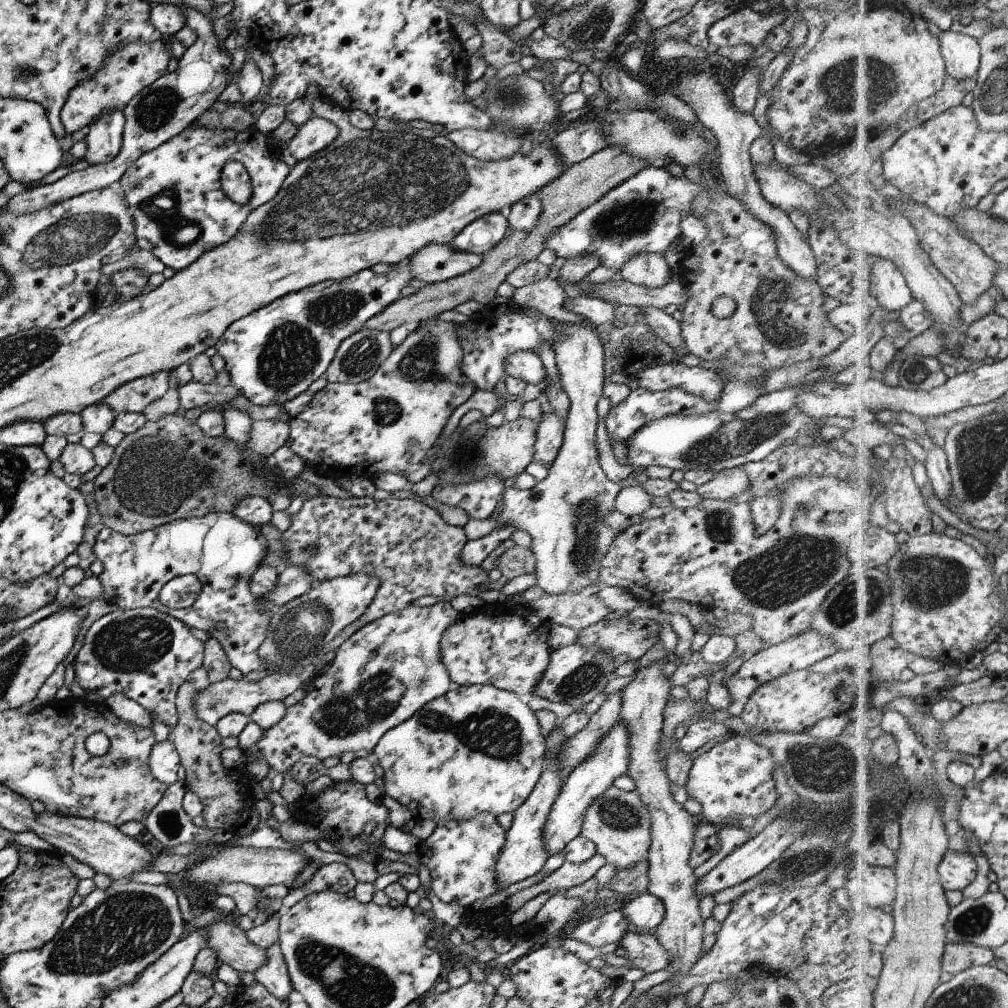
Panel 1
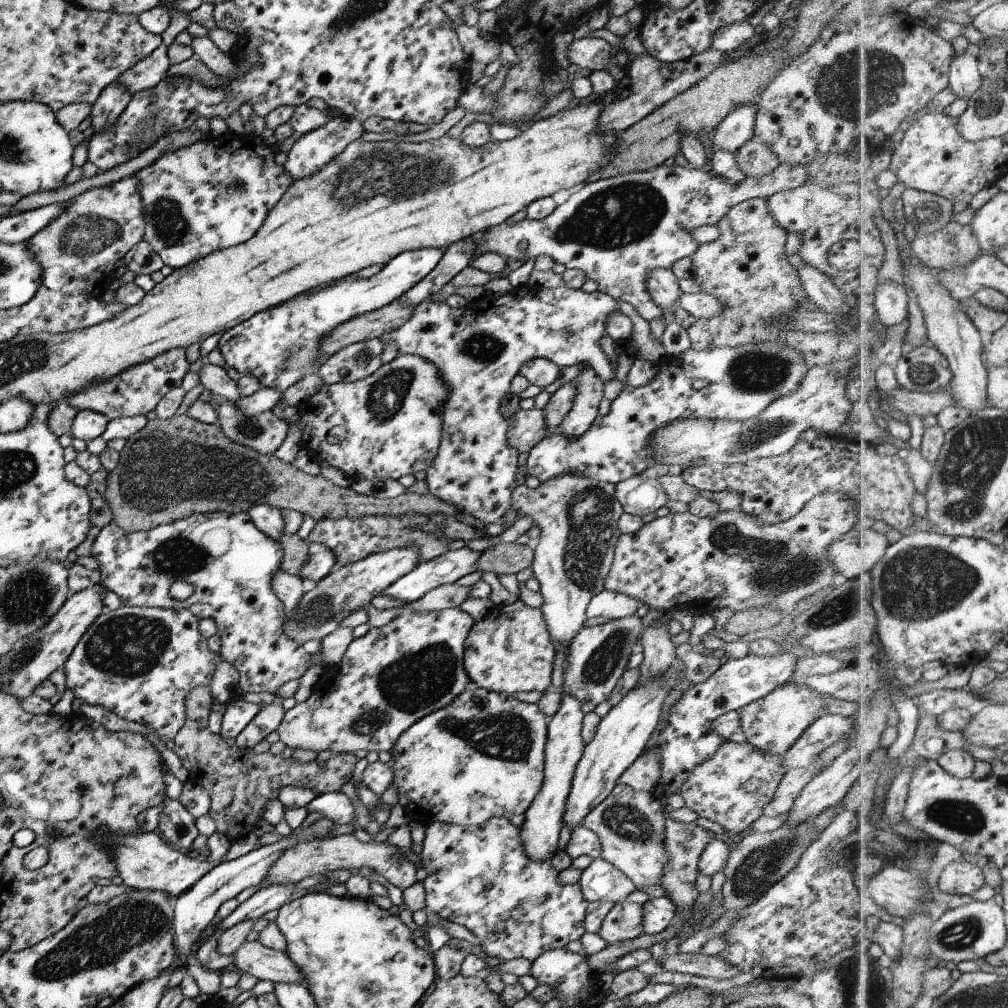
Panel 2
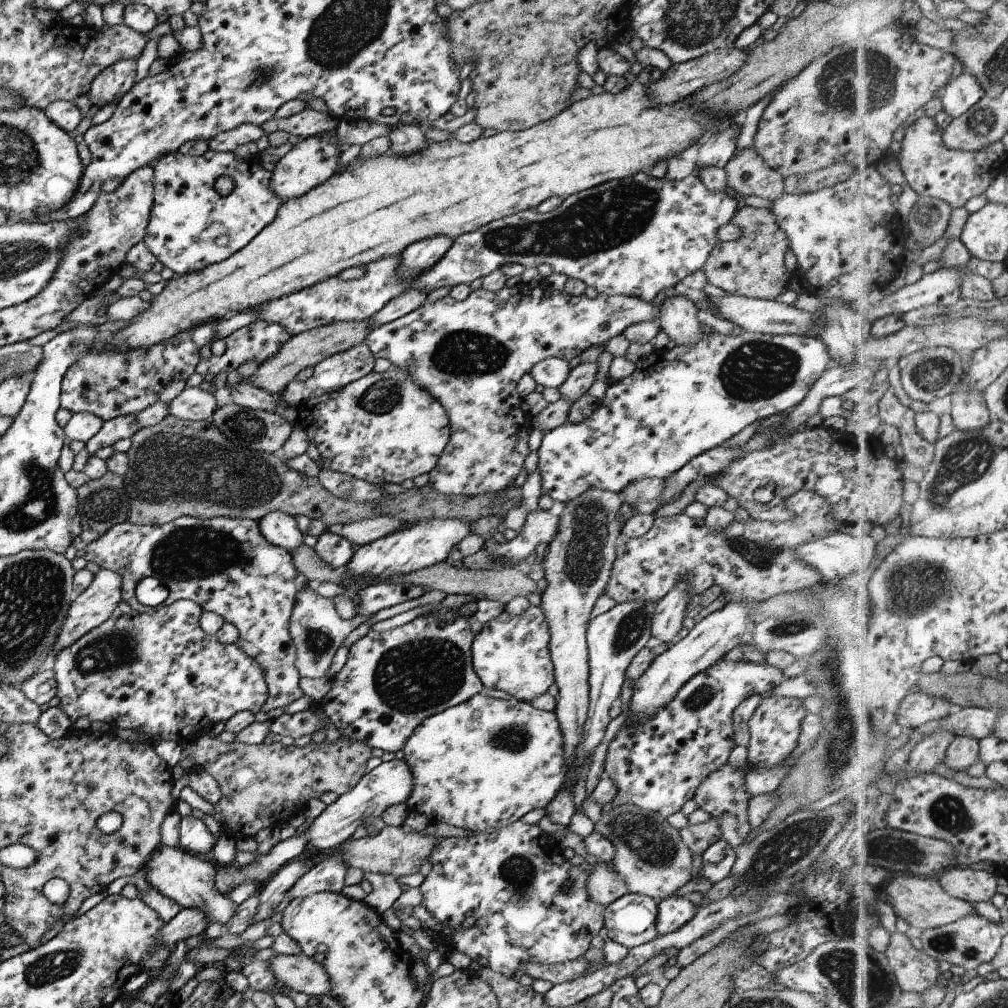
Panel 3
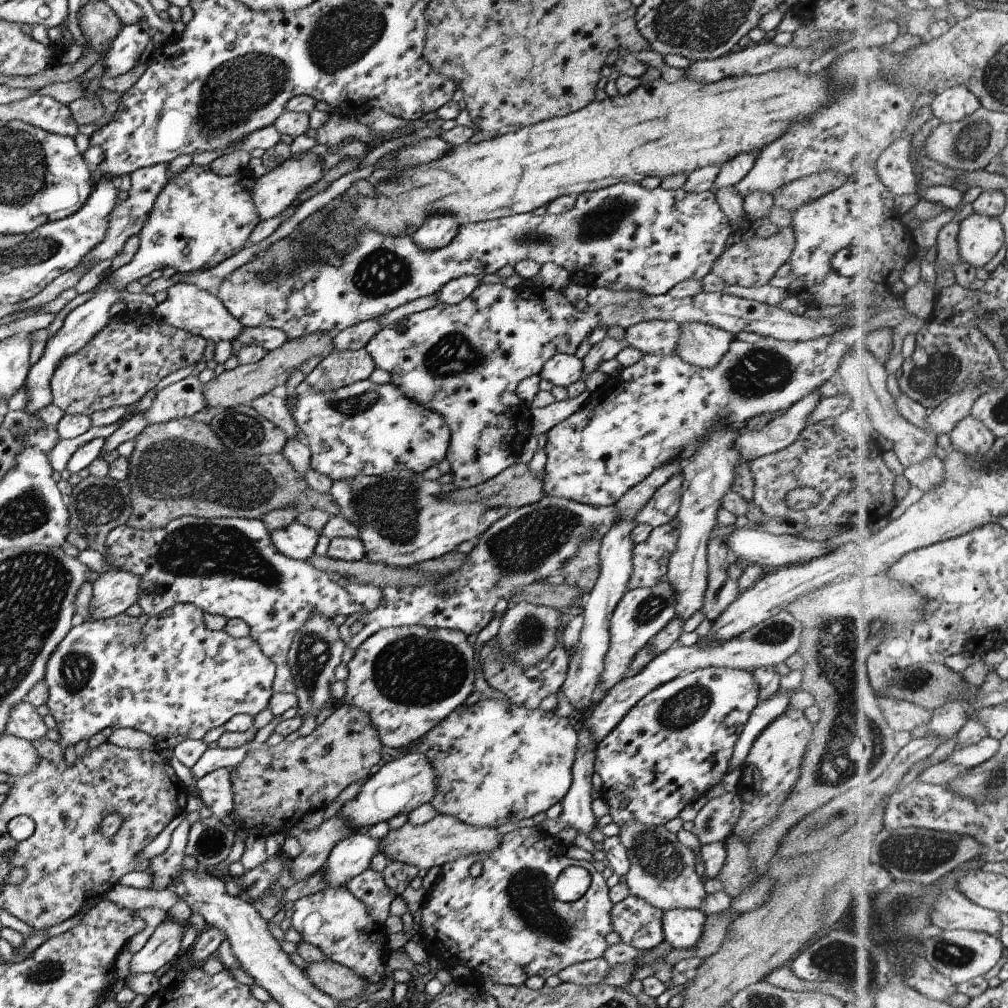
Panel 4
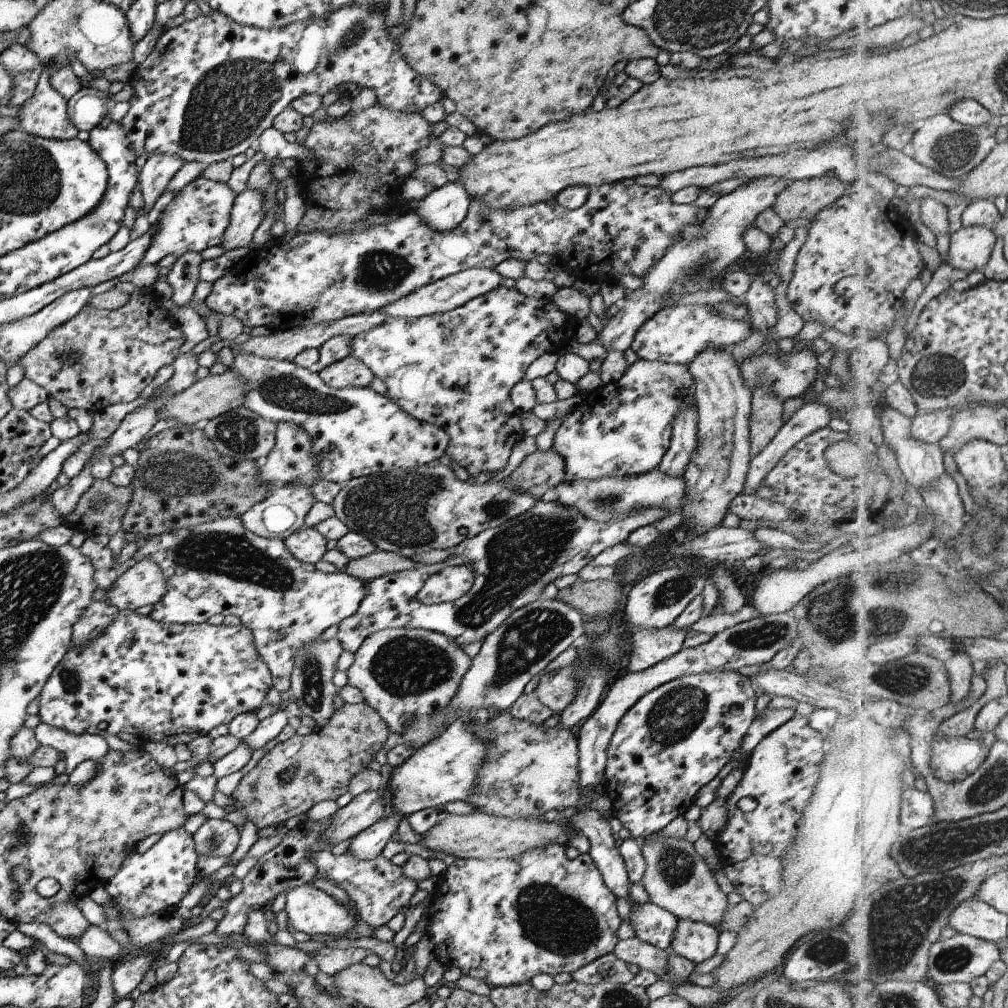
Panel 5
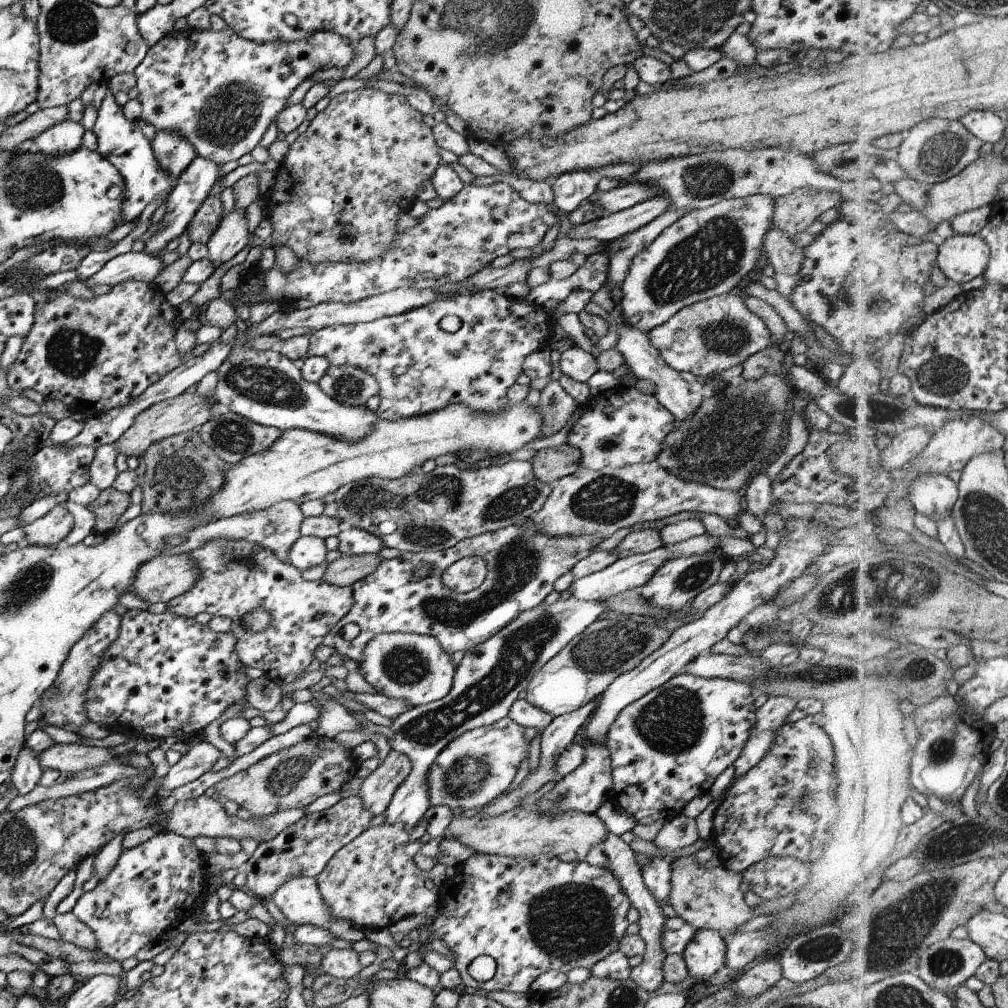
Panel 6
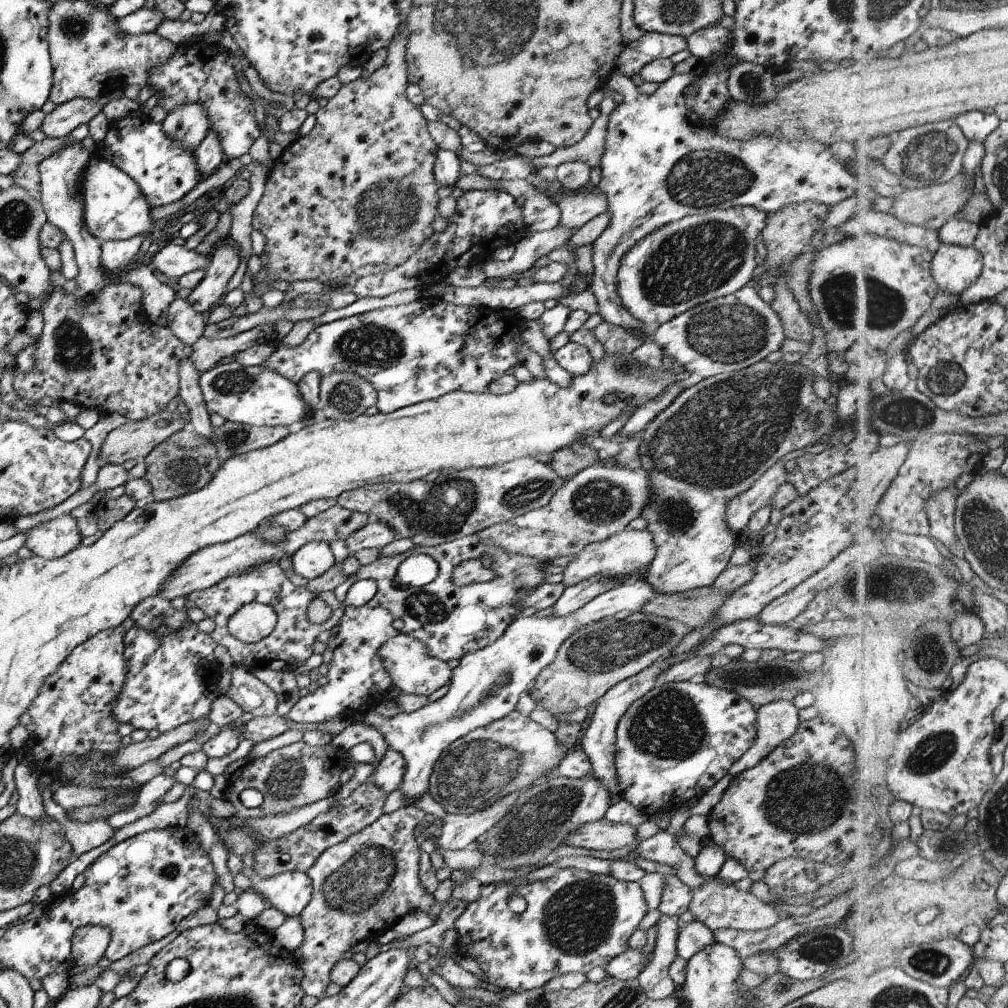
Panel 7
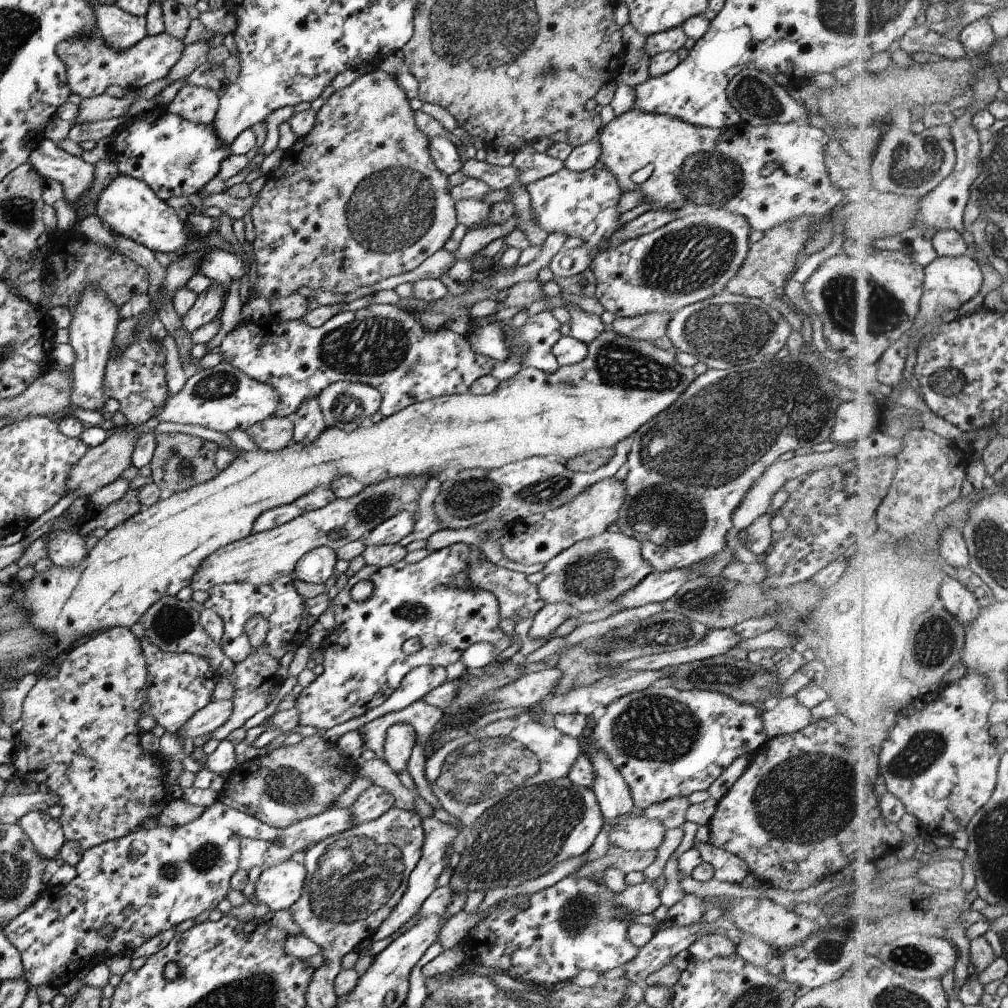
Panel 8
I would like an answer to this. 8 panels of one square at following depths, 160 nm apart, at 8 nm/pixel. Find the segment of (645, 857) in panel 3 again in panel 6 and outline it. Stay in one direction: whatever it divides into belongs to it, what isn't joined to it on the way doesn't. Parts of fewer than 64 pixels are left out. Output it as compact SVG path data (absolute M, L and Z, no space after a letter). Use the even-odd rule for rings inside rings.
M693 855L677 857L676 861L669 862L669 866L668 905L695 931L707 929L721 935L732 933L737 926L753 918L754 913L745 904L743 893L739 890L739 874L735 874L720 864L716 867L705 868L696 861Z

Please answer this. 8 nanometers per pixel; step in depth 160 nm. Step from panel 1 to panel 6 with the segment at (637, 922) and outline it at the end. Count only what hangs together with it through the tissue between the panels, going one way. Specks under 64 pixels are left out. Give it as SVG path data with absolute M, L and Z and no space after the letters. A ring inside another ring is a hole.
M697 929L687 941L680 954L687 966L689 975L704 980L719 967L724 966L726 946L722 935L714 930Z

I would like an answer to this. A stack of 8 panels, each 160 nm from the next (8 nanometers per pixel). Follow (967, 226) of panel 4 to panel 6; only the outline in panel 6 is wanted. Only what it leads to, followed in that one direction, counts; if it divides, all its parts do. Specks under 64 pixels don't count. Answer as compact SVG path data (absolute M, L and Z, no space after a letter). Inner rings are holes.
M953 234L938 247L939 265L947 278L961 285L987 270L991 249L980 234Z

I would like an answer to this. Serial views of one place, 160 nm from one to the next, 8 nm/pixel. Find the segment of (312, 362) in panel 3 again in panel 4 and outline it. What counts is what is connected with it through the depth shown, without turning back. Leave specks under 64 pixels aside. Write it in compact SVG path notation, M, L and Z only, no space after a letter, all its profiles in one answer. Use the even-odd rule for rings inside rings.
M305 333L296 339L288 339L280 347L266 352L261 360L246 365L238 364L203 384L202 395L206 406L216 406L219 410L224 410L237 405L249 405L254 398L269 393L275 386L284 385L289 374L297 370L304 360L311 357L322 359L333 350L332 334L328 333Z

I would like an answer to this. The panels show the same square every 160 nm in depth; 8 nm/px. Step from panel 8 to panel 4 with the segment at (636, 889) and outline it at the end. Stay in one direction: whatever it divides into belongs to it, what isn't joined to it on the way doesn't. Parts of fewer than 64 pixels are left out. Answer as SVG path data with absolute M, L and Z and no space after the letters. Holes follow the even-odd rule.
M533 827L516 828L510 832L502 834L500 836L499 845L489 852L468 854L467 856L456 858L451 862L441 865L441 874L439 875L437 882L425 890L424 901L420 906L421 915L419 934L423 936L427 956L442 966L449 967L450 965L460 964L467 966L473 975L481 974L481 976L491 977L493 982L502 985L515 986L524 984L525 979L530 976L537 975L544 979L549 978L549 976L553 976L553 974L556 974L556 972L559 972L566 966L601 957L601 954L603 954L603 951L607 948L607 944L604 940L605 935L613 931L609 916L613 904L608 897L608 886L606 885L606 880L603 879L603 876L601 876L600 873L595 872L593 866L591 866L589 862L568 859L565 855L561 856L561 854L557 854L555 848L551 850L549 846L554 839L556 839L554 836L550 836L549 834L546 835L543 831L538 831ZM568 866L584 868L589 873L590 885L587 887L585 894L583 894L581 898L578 898L575 902L564 903L553 898L553 895L550 892L550 886L553 884L558 873ZM475 869L478 870L479 875L475 878L471 878L469 873Z

